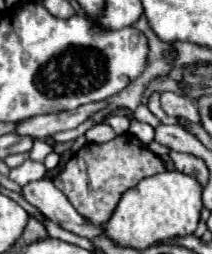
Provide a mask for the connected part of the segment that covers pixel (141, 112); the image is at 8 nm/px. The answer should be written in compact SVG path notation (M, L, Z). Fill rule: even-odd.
M146 104L140 105L134 112L134 119L150 124L153 128L156 128L160 124L160 120L150 112Z

